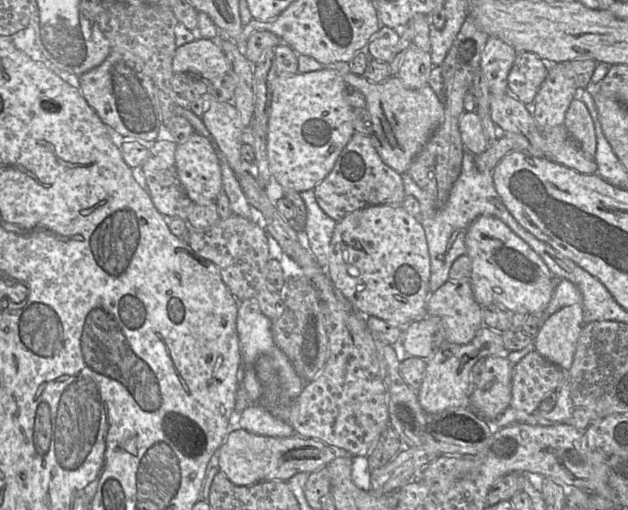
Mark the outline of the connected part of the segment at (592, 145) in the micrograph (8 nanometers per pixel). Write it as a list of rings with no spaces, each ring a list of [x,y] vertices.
[[[577,99],[571,102],[564,125],[581,150],[594,159],[597,147],[595,126],[585,103]]]

